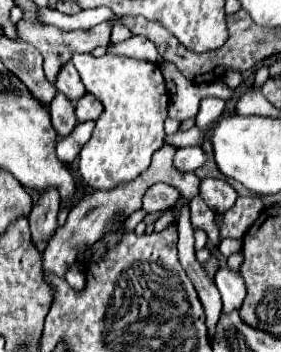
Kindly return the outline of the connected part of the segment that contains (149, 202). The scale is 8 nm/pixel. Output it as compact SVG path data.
M155 183L143 195L143 211L145 213L159 213L163 209L175 207L179 201L179 191L167 183Z

